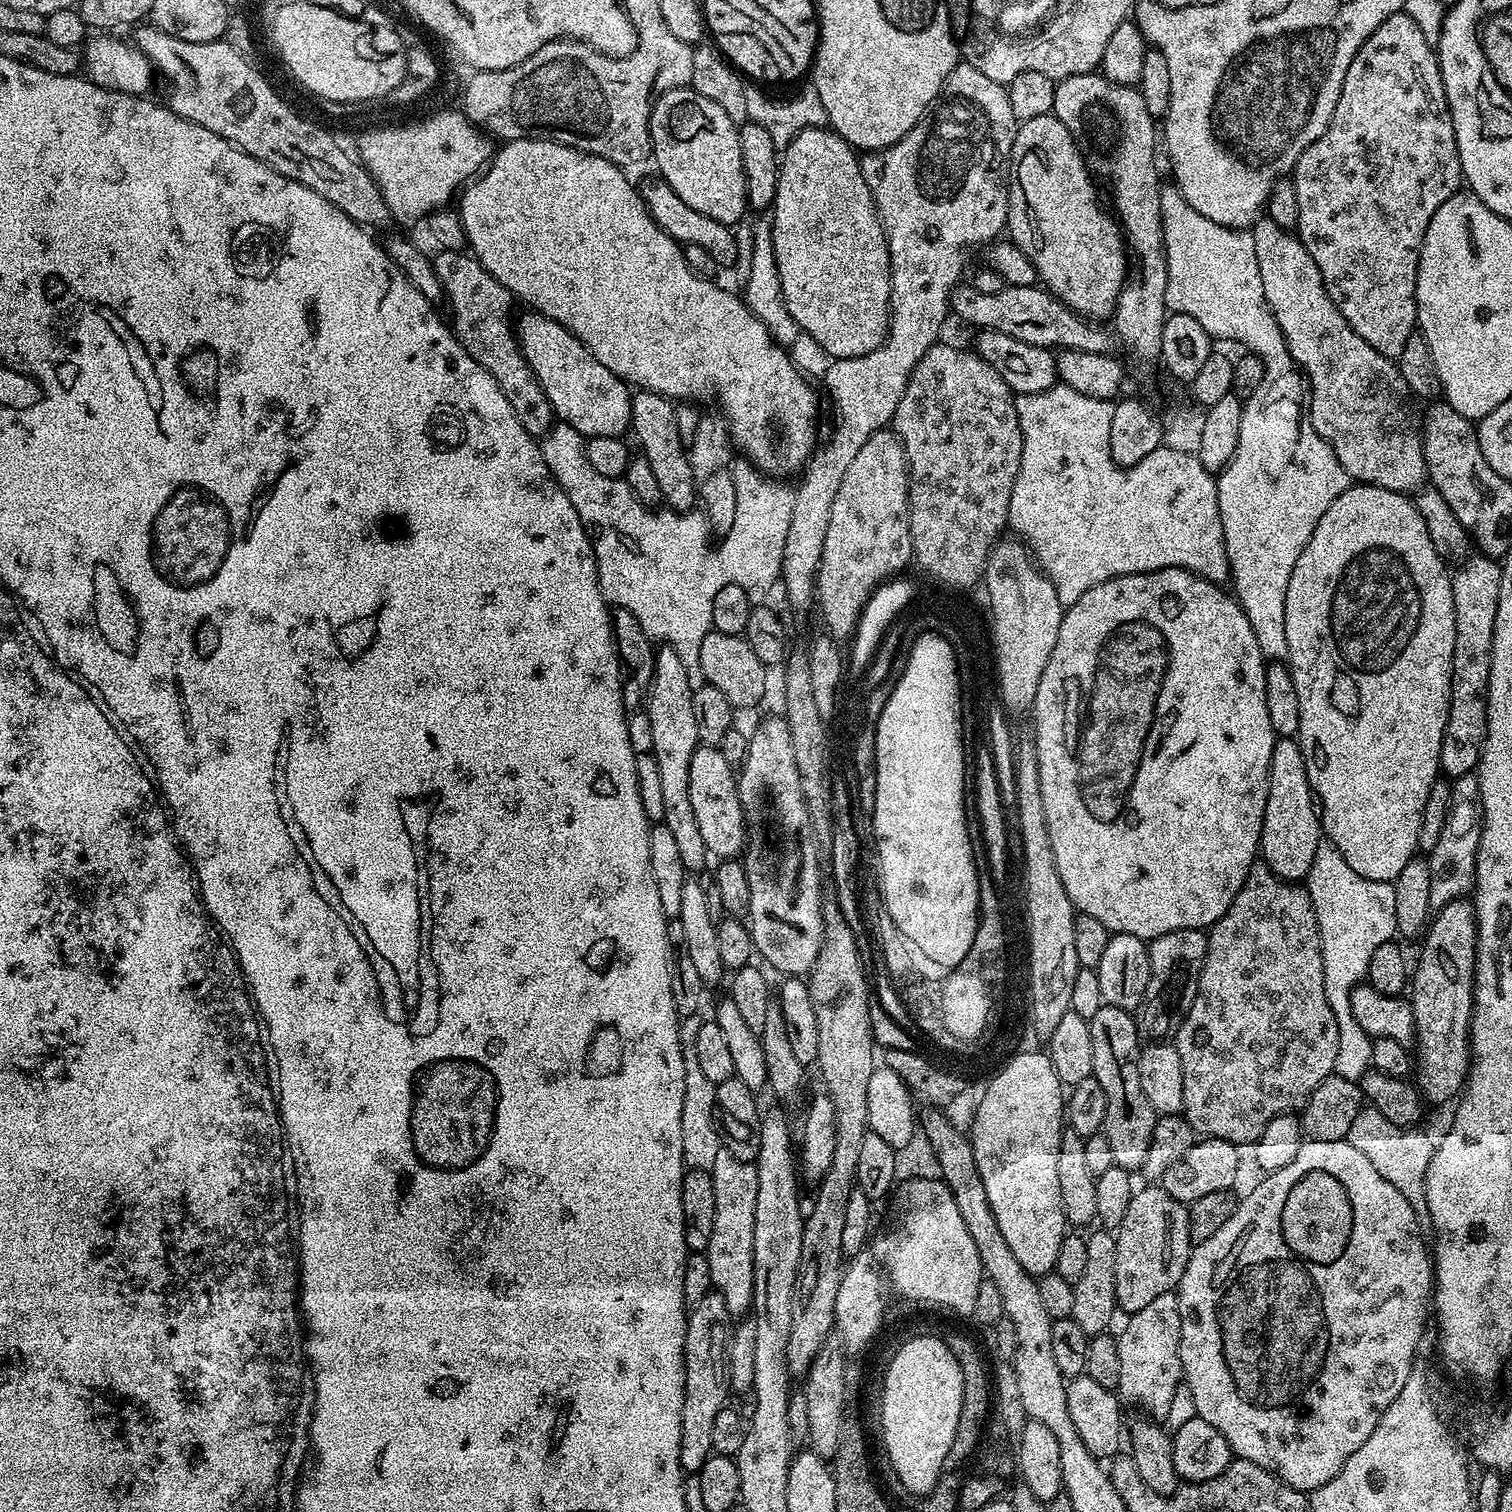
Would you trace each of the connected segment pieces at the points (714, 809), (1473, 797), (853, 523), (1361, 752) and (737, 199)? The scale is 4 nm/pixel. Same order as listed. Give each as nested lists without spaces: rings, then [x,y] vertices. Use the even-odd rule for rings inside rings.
[[[701,746],[697,748],[690,766],[690,794],[694,814],[698,818],[698,830],[702,830],[702,842],[706,842],[709,853],[716,858],[736,858],[744,851],[744,841],[748,839],[748,827],[744,821],[744,811],[740,795],[736,789],[738,783],[734,765],[726,762],[726,758],[716,746]]]
[[[1475,774],[1458,776],[1451,781],[1452,804],[1448,807],[1446,823],[1442,825],[1442,835],[1438,846],[1427,857],[1432,881],[1430,882],[1430,902],[1439,910],[1452,900],[1467,897],[1476,883],[1476,851],[1484,825],[1484,811],[1480,801],[1480,783]]]
[[[881,430],[866,438],[866,446],[854,454],[850,467],[842,477],[842,486],[834,494],[834,507],[830,509],[830,526],[826,526],[826,546],[822,546],[820,570],[816,573],[818,608],[824,615],[824,624],[833,637],[851,637],[860,620],[860,611],[881,584],[899,577],[909,563],[913,563],[910,538],[910,510],[908,509],[908,459],[902,442],[895,431]]]
[[[1353,483],[1342,493],[1336,501],[1322,514],[1318,526],[1314,526],[1314,534],[1310,534],[1310,542],[1302,550],[1298,562],[1294,562],[1294,570],[1290,574],[1290,586],[1286,586],[1286,646],[1288,647],[1288,659],[1286,661],[1294,682],[1294,690],[1298,690],[1298,718],[1300,719],[1300,730],[1298,733],[1298,743],[1302,750],[1302,758],[1306,762],[1306,778],[1312,787],[1312,795],[1318,801],[1318,811],[1320,814],[1320,827],[1323,835],[1333,846],[1346,858],[1346,863],[1354,869],[1357,874],[1362,874],[1362,878],[1371,880],[1387,880],[1395,882],[1398,874],[1406,867],[1406,862],[1410,862],[1418,852],[1418,830],[1422,830],[1422,810],[1426,810],[1426,798],[1430,798],[1430,786],[1441,775],[1440,751],[1444,741],[1444,731],[1448,721],[1448,711],[1450,710],[1450,698],[1452,697],[1452,663],[1454,662],[1454,634],[1456,633],[1456,619],[1454,618],[1454,594],[1452,593],[1452,578],[1449,565],[1434,550],[1434,542],[1426,530],[1426,521],[1422,514],[1416,509],[1415,503],[1405,493],[1391,492],[1385,488],[1379,488],[1373,484]]]
[[[690,86],[663,92],[652,106],[650,138],[651,159],[656,160],[659,179],[667,182],[686,206],[729,226],[745,219],[749,206],[740,129],[718,102],[702,98]]]

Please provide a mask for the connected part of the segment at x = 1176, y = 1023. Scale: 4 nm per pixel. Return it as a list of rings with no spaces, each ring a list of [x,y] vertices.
[[[1198,928],[1174,930],[1170,934],[1162,934],[1148,944],[1150,982],[1146,982],[1146,994],[1142,998],[1139,1008],[1134,1012],[1136,1029],[1140,1032],[1141,1037],[1152,1042],[1164,1042],[1179,1030],[1180,1023],[1184,1021],[1190,1010],[1190,1002],[1194,1002],[1194,994],[1198,994],[1198,978],[1202,974],[1202,966],[1206,962],[1207,953],[1207,935]]]

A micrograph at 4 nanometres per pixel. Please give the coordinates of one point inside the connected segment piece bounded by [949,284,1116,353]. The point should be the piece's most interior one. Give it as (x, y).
(1032, 314)

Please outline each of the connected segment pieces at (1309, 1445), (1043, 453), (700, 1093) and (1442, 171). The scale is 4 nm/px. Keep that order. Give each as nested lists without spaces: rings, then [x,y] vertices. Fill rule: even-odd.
[[[1346,1138],[1334,1142],[1305,1139],[1298,1154],[1294,1154],[1294,1162],[1282,1166],[1282,1170],[1267,1173],[1263,1179],[1257,1188],[1245,1194],[1244,1200],[1242,1196],[1222,1230],[1193,1247],[1175,1291],[1154,1298],[1150,1306],[1142,1306],[1142,1310],[1137,1311],[1138,1336],[1148,1336],[1148,1362],[1140,1362],[1140,1394],[1118,1390],[1118,1395],[1125,1405],[1138,1406],[1144,1411],[1141,1413],[1164,1422],[1174,1392],[1183,1381],[1194,1394],[1197,1416],[1210,1422],[1210,1426],[1230,1442],[1239,1459],[1254,1462],[1299,1492],[1311,1494],[1346,1466],[1346,1458],[1350,1458],[1350,1454],[1374,1434],[1374,1426],[1378,1426],[1382,1414],[1386,1414],[1386,1406],[1390,1406],[1390,1402],[1398,1398],[1402,1386],[1406,1386],[1406,1378],[1410,1378],[1417,1363],[1416,1351],[1424,1340],[1424,1323],[1430,1320],[1430,1305],[1434,1300],[1434,1260],[1429,1245],[1428,1248],[1424,1245],[1421,1221],[1410,1202],[1406,1202],[1402,1193],[1378,1174],[1374,1162],[1370,1162],[1362,1150],[1350,1146]]]
[[[1059,382],[1038,394],[1020,394],[1016,396],[1016,409],[1022,426],[1022,466],[1018,470],[1018,478],[1014,482],[1014,490],[1010,494],[1010,510],[1008,511],[1008,524],[1013,528],[1015,535],[1027,544],[1028,551],[1032,553],[1039,569],[1058,590],[1058,602],[1067,610],[1086,594],[1086,590],[1094,590],[1102,582],[1115,576],[1129,576],[1139,572],[1157,572],[1163,568],[1185,568],[1187,572],[1194,572],[1204,580],[1224,582],[1229,579],[1228,555],[1224,549],[1224,535],[1222,534],[1222,518],[1218,510],[1218,490],[1216,489],[1216,476],[1202,466],[1197,453],[1182,453],[1162,446],[1142,462],[1129,468],[1119,468],[1110,454],[1110,422],[1114,418],[1114,403],[1102,398],[1086,398],[1086,394],[1078,394],[1078,390],[1070,390]]]
[[[698,1014],[685,1016],[680,1020],[679,1042],[683,1050],[683,1066],[686,1069],[682,1110],[683,1158],[688,1168],[711,1171],[722,1150],[722,1137],[715,1122],[716,1084],[699,1069],[698,1057],[695,1054],[696,1039],[703,1021],[703,1017]]]
[[[1395,12],[1354,54],[1354,62],[1350,62],[1350,70],[1346,70],[1346,78],[1342,82],[1342,94],[1338,98],[1338,106],[1328,123],[1328,129],[1322,133],[1314,143],[1302,150],[1302,158],[1298,158],[1296,167],[1291,173],[1290,179],[1294,190],[1298,194],[1298,222],[1295,231],[1300,241],[1310,250],[1310,258],[1318,262],[1318,270],[1322,270],[1322,282],[1342,318],[1350,322],[1350,330],[1358,334],[1358,338],[1366,338],[1378,354],[1382,354],[1388,360],[1399,361],[1402,349],[1406,347],[1406,341],[1417,331],[1416,322],[1416,275],[1418,274],[1418,262],[1420,261],[1420,247],[1426,238],[1426,226],[1430,226],[1430,218],[1434,218],[1434,210],[1446,202],[1461,187],[1462,173],[1460,171],[1460,155],[1456,145],[1456,135],[1452,125],[1452,115],[1448,109],[1448,99],[1444,93],[1444,83],[1440,77],[1440,62],[1433,45],[1426,42],[1422,30],[1414,18],[1407,16],[1405,12]]]

